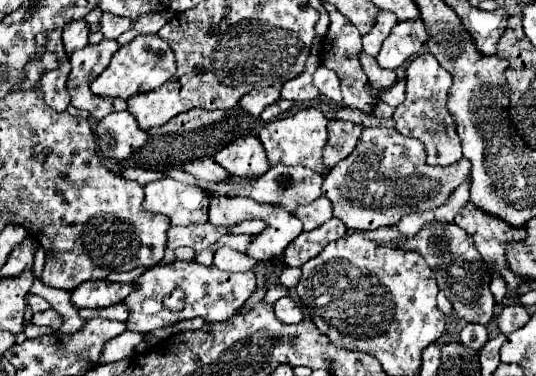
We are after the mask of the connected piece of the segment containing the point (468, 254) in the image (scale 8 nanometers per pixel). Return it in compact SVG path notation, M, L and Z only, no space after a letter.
M436 222L436 224L424 226L412 238L404 238L396 226L382 226L376 230L364 230L362 234L368 240L374 240L376 244L396 242L396 248L400 248L404 252L412 250L412 252L422 254L438 280L438 288L444 288L444 294L452 302L456 314L466 322L478 322L482 326L486 326L482 322L482 318L490 322L494 300L492 300L492 292L488 288L488 284L490 284L488 264L482 260L480 252L472 244L472 236L468 236L468 232L464 232L456 224L438 224Z

